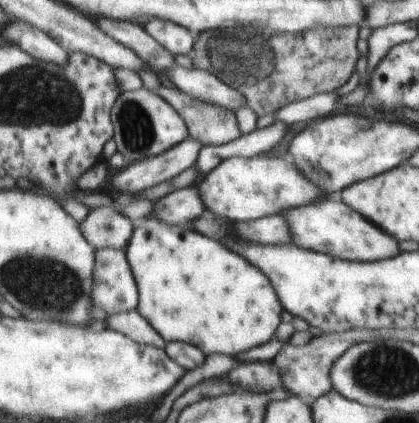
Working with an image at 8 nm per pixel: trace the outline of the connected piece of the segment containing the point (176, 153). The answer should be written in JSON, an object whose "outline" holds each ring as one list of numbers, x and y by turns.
{"outline":[[184,140,170,151,135,162,119,172,113,178,113,188,117,188,117,192,145,192,153,186,159,186,195,166,205,148,199,140]]}

